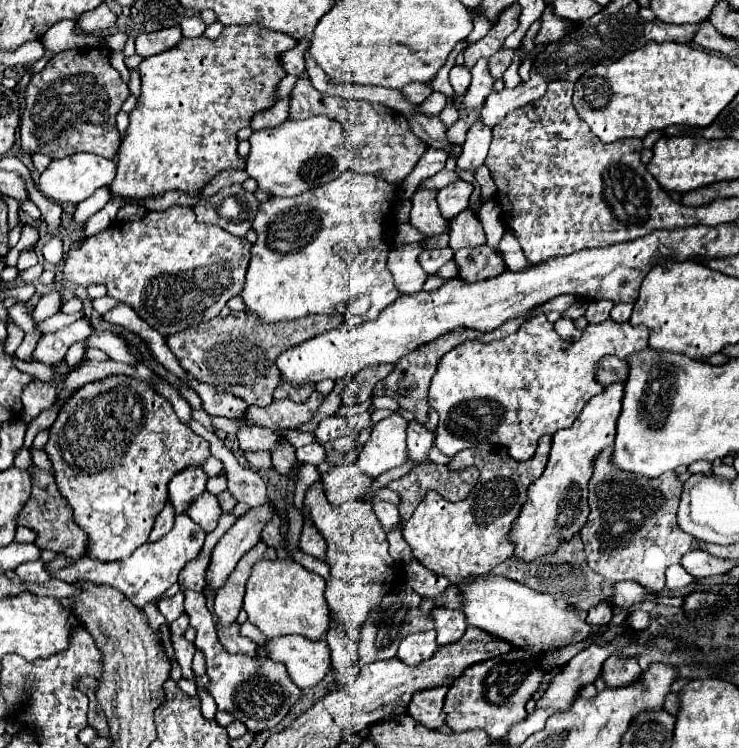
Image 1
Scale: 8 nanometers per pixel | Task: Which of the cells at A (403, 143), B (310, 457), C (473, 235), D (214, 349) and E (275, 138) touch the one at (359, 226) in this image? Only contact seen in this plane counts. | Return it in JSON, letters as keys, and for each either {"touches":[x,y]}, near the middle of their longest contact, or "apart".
{"A":{"touches":[375,175]},"B":"apart","C":"apart","D":{"touches":[290,319]},"E":{"touches":[312,187]}}

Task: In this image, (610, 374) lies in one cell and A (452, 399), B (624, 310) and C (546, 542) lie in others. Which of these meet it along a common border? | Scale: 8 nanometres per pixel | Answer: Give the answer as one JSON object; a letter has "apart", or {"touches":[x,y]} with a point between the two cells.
{"A":{"touches":[598,363]},"B":"apart","C":{"touches":[614,382]}}

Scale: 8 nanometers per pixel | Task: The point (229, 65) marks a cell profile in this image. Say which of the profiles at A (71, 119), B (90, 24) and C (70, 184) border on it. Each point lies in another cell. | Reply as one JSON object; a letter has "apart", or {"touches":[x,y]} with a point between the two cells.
{"A":{"touches":[118,147]},"B":"apart","C":{"touches":[116,171]}}

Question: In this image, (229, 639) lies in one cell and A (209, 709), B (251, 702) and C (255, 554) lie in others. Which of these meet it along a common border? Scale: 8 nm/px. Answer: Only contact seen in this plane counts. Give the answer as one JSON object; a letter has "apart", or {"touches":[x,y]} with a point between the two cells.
{"A":"apart","B":{"touches":[233,652]},"C":{"touches":[226,626]}}

